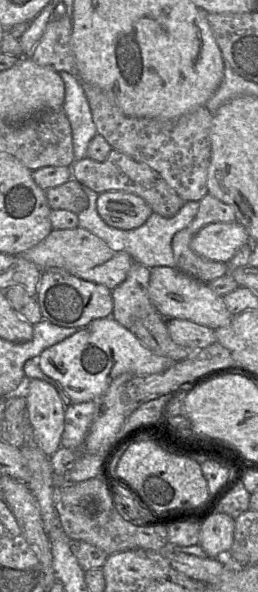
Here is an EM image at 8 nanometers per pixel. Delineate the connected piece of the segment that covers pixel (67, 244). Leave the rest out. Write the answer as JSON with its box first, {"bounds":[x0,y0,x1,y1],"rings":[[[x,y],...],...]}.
{"bounds":[20,227,134,291],"rings":[[[81,227],[52,230],[45,239],[20,256],[34,263],[41,270],[64,269],[80,279],[103,285],[110,291],[126,279],[134,263],[129,254],[112,250],[103,240]]]}

